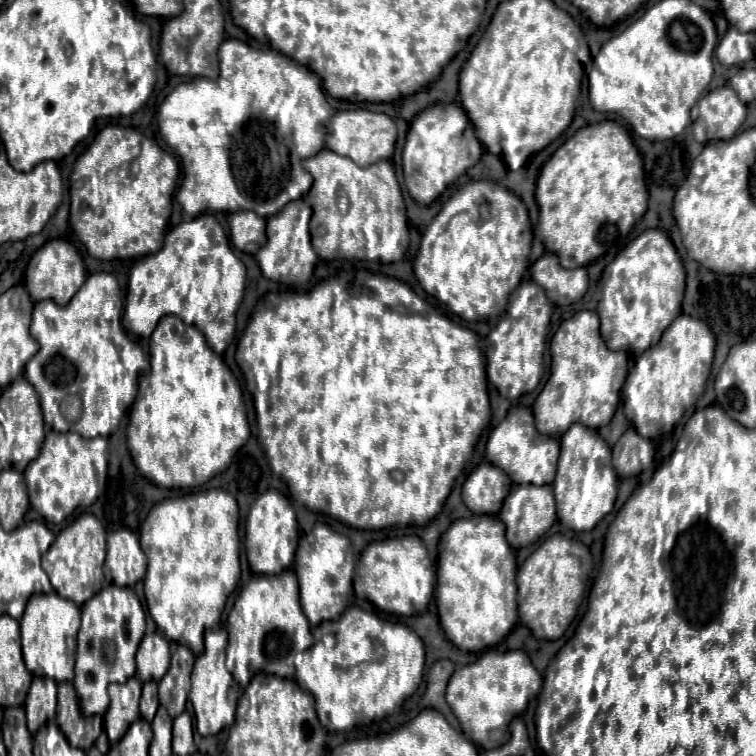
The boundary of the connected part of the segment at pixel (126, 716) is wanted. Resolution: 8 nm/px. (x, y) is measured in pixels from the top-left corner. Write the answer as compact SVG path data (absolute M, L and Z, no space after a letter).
M129 678L125 684L111 684L109 696L111 704L105 712L105 732L115 744L127 728L139 718L139 698L141 698L141 680Z

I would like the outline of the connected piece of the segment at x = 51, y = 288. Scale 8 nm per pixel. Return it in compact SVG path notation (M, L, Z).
M61 238L49 240L29 260L25 288L27 288L29 296L35 302L39 302L39 300L53 300L57 304L67 304L75 296L75 292L81 288L83 282L85 282L83 258L75 250L75 246L71 242L67 242L67 240L61 240Z

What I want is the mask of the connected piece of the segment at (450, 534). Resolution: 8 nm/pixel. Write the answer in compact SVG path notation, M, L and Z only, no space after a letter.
M497 516L463 518L449 526L439 550L437 604L441 626L457 648L479 652L509 634L517 622L515 572L515 550L507 544L503 522Z

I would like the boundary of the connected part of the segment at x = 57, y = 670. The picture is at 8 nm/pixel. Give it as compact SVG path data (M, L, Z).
M35 594L27 602L25 614L21 618L21 644L23 644L23 660L27 670L33 676L41 676L41 672L55 682L73 682L75 678L75 648L77 648L77 632L79 632L79 606L71 600L59 598L57 594Z

